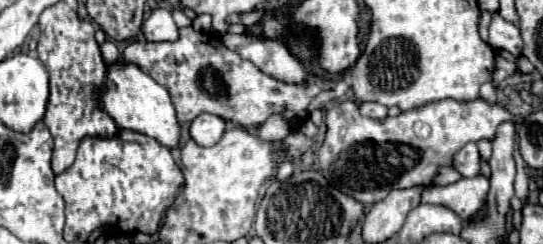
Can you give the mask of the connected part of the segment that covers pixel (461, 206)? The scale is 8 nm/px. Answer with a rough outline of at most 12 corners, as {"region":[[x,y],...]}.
{"region":[[489,178],[429,186],[421,202],[443,204],[469,218],[483,206]]}

